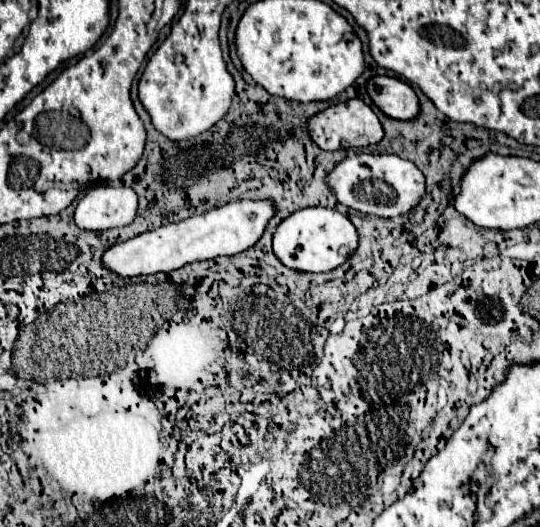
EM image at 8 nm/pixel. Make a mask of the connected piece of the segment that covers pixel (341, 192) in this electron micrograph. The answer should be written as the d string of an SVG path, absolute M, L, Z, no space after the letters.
M355 154L345 158L335 170L327 176L327 184L335 190L335 196L341 204L363 212L375 214L381 218L393 218L413 210L425 196L425 176L409 160L403 160L393 154Z

